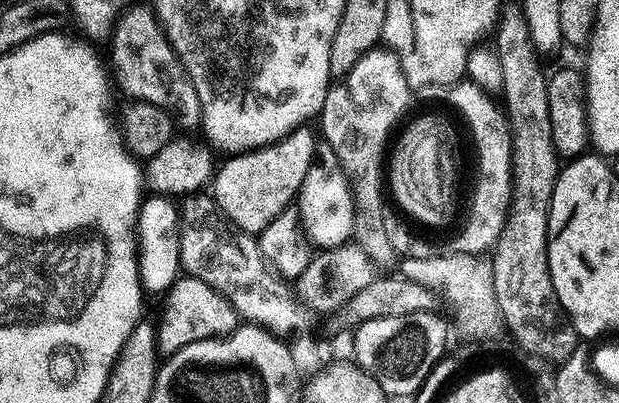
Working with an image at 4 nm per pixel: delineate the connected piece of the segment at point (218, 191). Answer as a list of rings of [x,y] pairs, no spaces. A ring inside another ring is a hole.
[[[301,127],[274,145],[238,153],[219,162],[210,182],[210,196],[215,208],[224,212],[223,220],[241,233],[258,235],[278,215],[295,202],[302,179],[312,165],[316,154],[318,137]]]

